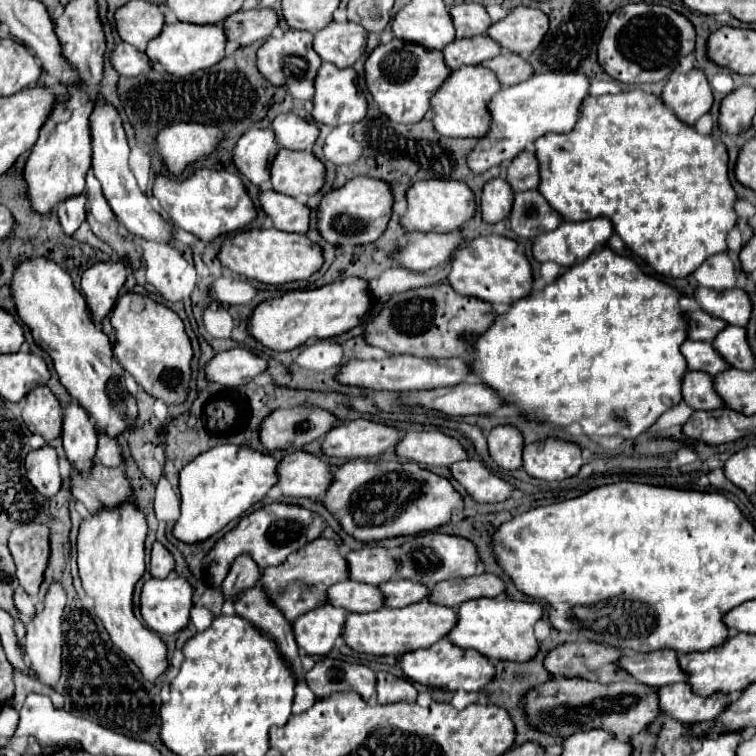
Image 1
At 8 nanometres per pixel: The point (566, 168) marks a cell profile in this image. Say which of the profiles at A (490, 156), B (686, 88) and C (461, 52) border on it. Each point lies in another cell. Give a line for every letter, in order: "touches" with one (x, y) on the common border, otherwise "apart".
A: touches (562, 132)
B: touches (674, 112)
C: apart

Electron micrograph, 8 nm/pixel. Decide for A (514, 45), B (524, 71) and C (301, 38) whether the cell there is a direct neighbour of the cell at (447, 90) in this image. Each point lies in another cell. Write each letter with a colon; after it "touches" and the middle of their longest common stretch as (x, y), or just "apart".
A: apart
B: touches (494, 73)
C: apart

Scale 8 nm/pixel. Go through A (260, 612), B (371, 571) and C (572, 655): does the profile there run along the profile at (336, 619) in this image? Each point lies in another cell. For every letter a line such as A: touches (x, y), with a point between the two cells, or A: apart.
A: touches (294, 636)
B: apart
C: apart

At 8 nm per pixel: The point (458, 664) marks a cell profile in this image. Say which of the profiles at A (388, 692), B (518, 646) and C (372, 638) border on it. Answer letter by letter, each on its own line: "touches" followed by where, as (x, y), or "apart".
A: touches (409, 680)
B: touches (470, 648)
C: touches (422, 648)

